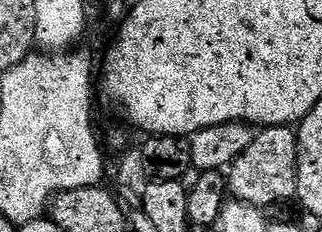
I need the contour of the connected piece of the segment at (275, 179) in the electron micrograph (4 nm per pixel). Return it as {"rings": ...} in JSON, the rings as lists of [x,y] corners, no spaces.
{"rings":[[[265,126],[256,133],[253,144],[233,160],[233,164],[225,171],[227,188],[230,197],[237,202],[248,202],[250,206],[268,208],[278,202],[294,199],[299,193],[297,188],[297,152],[299,151],[299,135],[291,126]]]}

